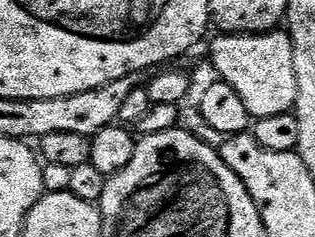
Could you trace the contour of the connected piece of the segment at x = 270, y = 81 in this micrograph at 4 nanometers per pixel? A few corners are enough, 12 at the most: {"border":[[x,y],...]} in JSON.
{"border":[[284,30],[220,34],[215,75],[256,120],[296,107]]}

